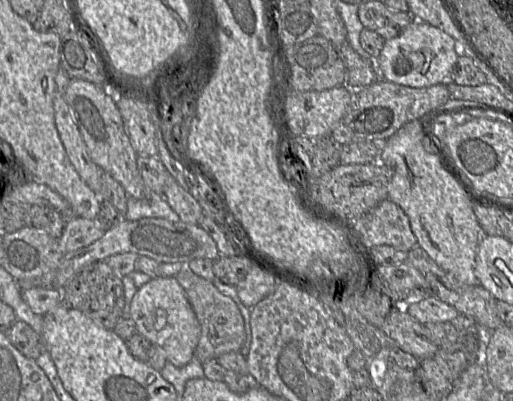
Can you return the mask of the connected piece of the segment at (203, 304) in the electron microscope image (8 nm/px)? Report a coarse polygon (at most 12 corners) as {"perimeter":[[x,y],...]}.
{"perimeter":[[187,266],[175,278],[201,326],[203,363],[239,352],[244,319],[235,302]]}

